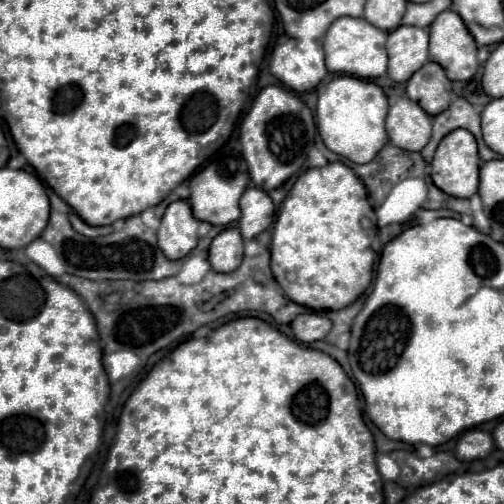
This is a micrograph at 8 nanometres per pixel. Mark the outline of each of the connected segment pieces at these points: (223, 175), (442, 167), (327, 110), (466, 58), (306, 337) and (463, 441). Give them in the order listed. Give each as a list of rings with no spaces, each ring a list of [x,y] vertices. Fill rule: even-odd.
[[[237,157],[217,159],[217,161],[209,163],[201,171],[197,171],[189,183],[189,187],[191,187],[189,205],[193,209],[193,215],[211,225],[229,225],[229,223],[237,221],[241,217],[239,199],[241,199],[243,191],[247,189],[247,183],[249,183],[249,173],[243,171],[241,161]]]
[[[451,131],[441,139],[429,171],[433,183],[453,197],[471,197],[479,187],[479,153],[469,131]]]
[[[339,75],[317,87],[317,127],[323,143],[337,155],[353,163],[369,163],[387,143],[385,115],[389,111],[387,97],[379,85],[351,75]]]
[[[447,9],[437,15],[431,23],[429,39],[429,57],[439,63],[451,81],[469,81],[479,63],[477,63],[477,45],[469,35],[463,19]]]
[[[303,313],[303,315],[297,315],[297,319],[293,319],[291,327],[293,327],[293,335],[297,341],[313,343],[313,341],[325,339],[333,323],[321,313]]]
[[[469,429],[465,431],[455,447],[455,455],[461,461],[473,461],[483,459],[493,451],[493,437],[481,429]]]

